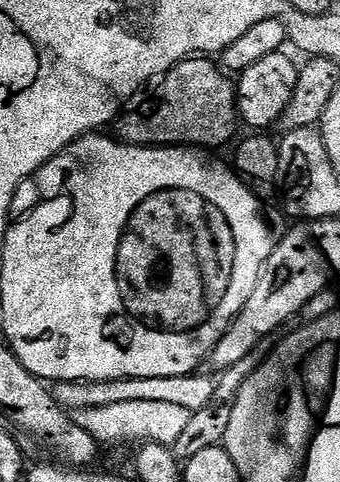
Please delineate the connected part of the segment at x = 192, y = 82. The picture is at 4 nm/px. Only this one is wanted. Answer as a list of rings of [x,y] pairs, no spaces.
[[[188,58],[173,65],[146,93],[147,100],[136,99],[114,121],[114,135],[124,144],[144,146],[203,146],[199,144],[234,141],[235,127],[241,124],[239,103],[235,100],[237,84],[216,61],[215,65],[211,60],[214,59]]]

